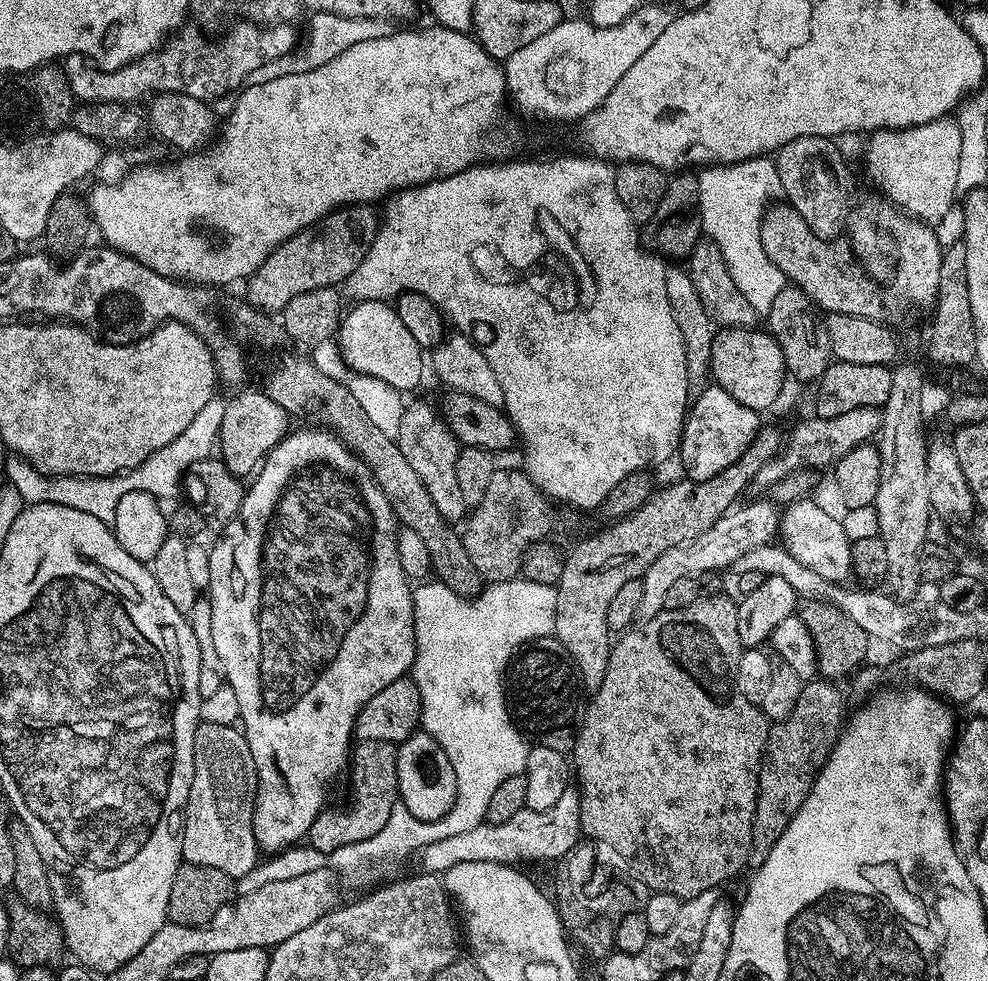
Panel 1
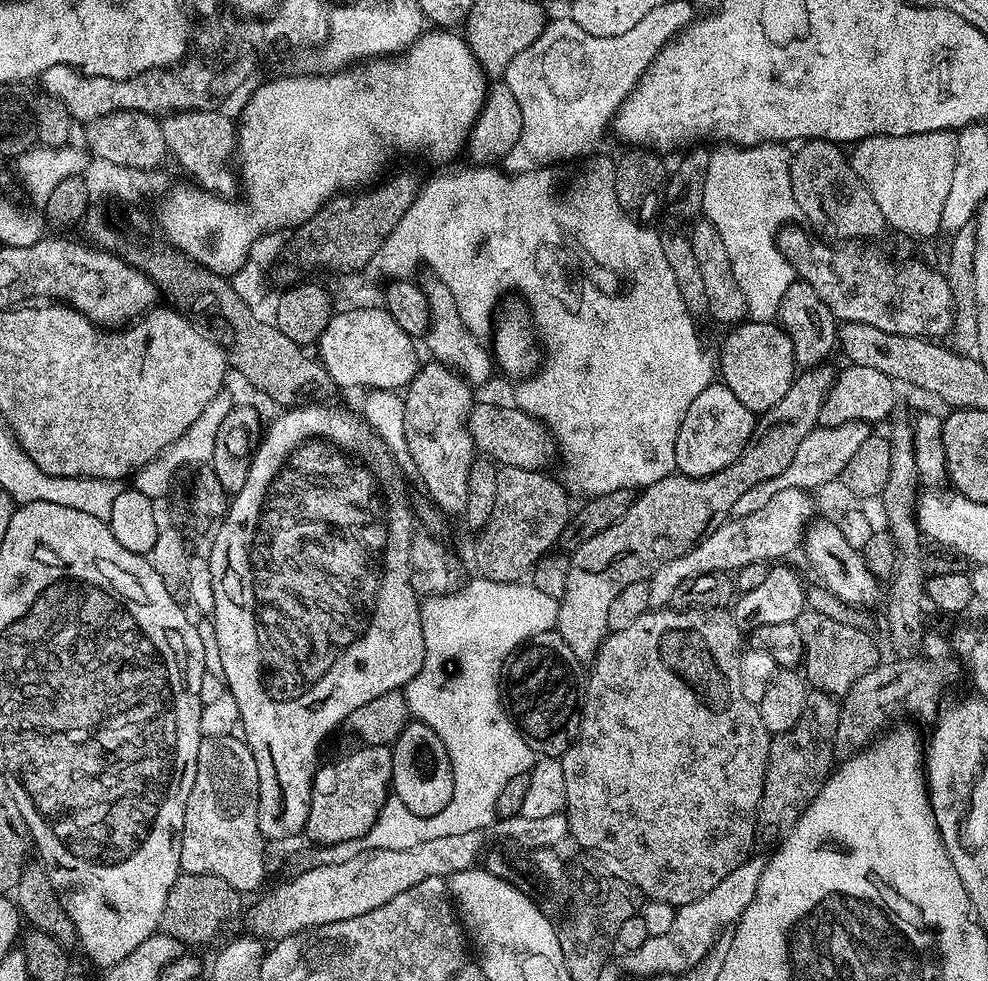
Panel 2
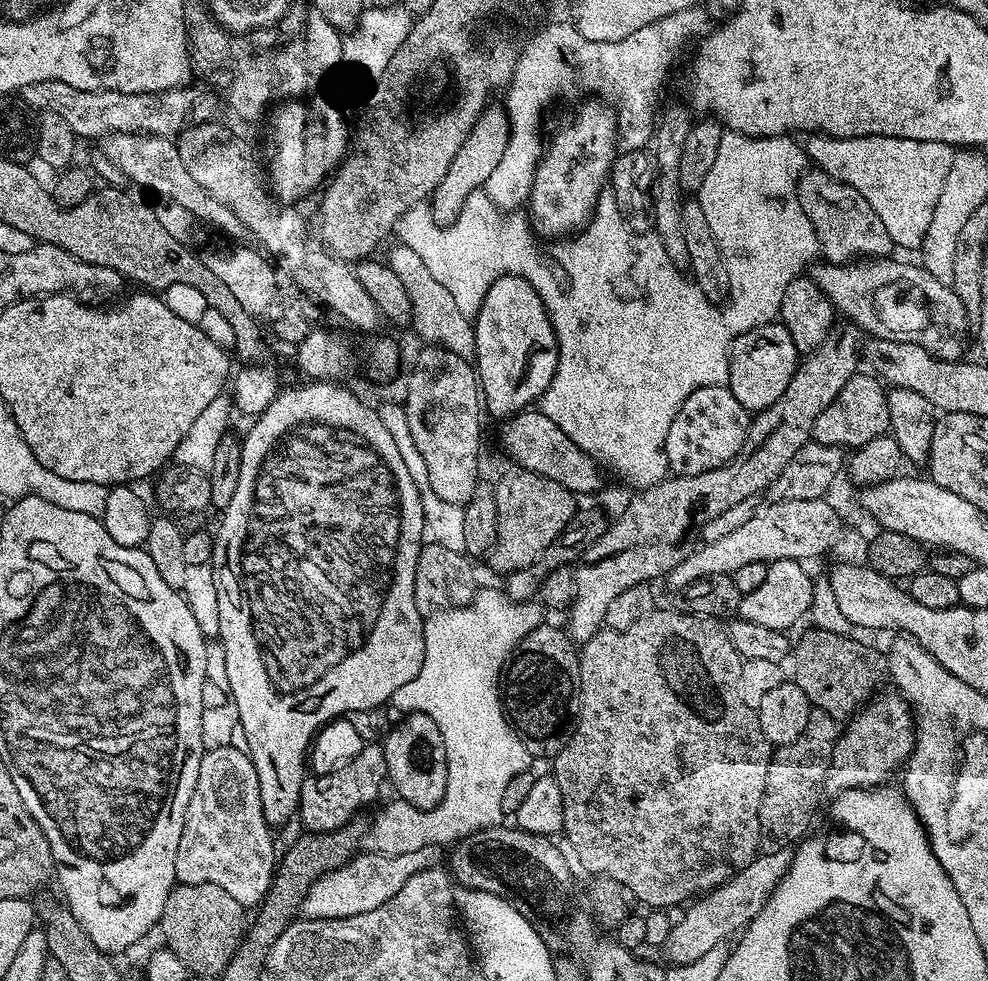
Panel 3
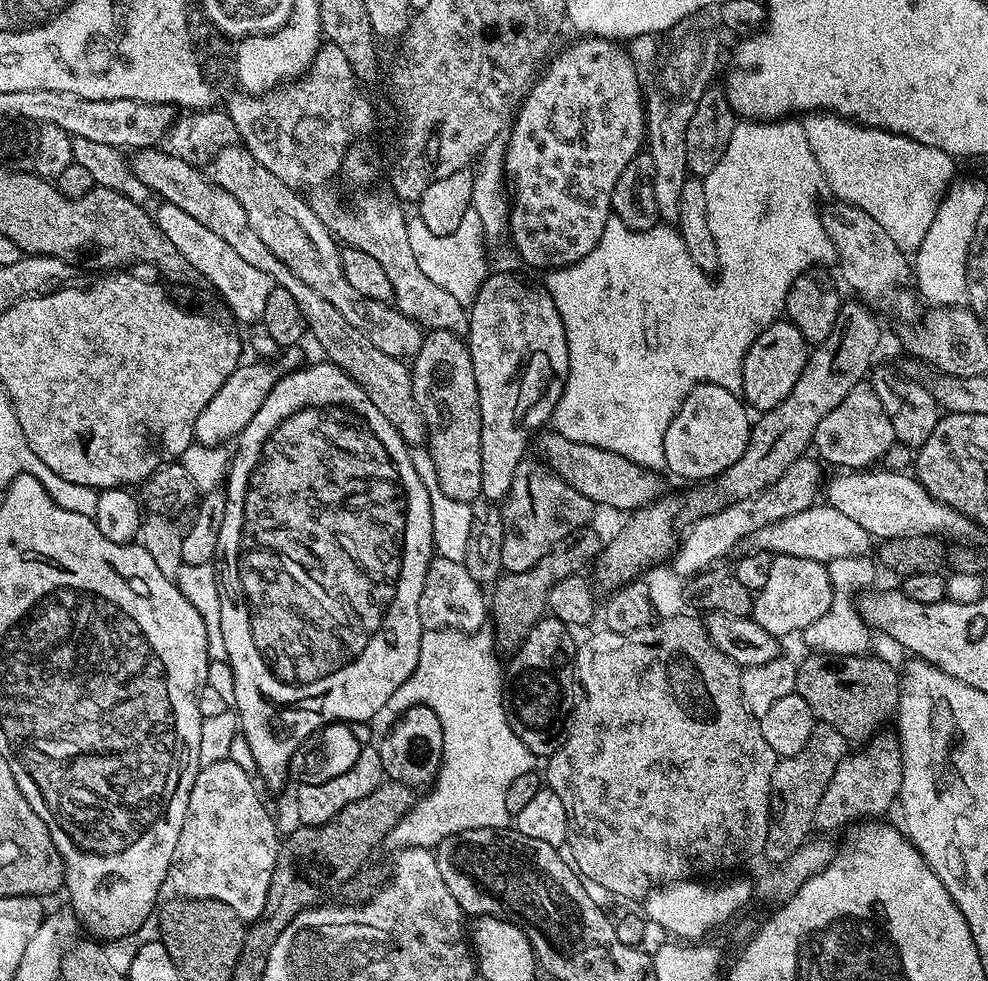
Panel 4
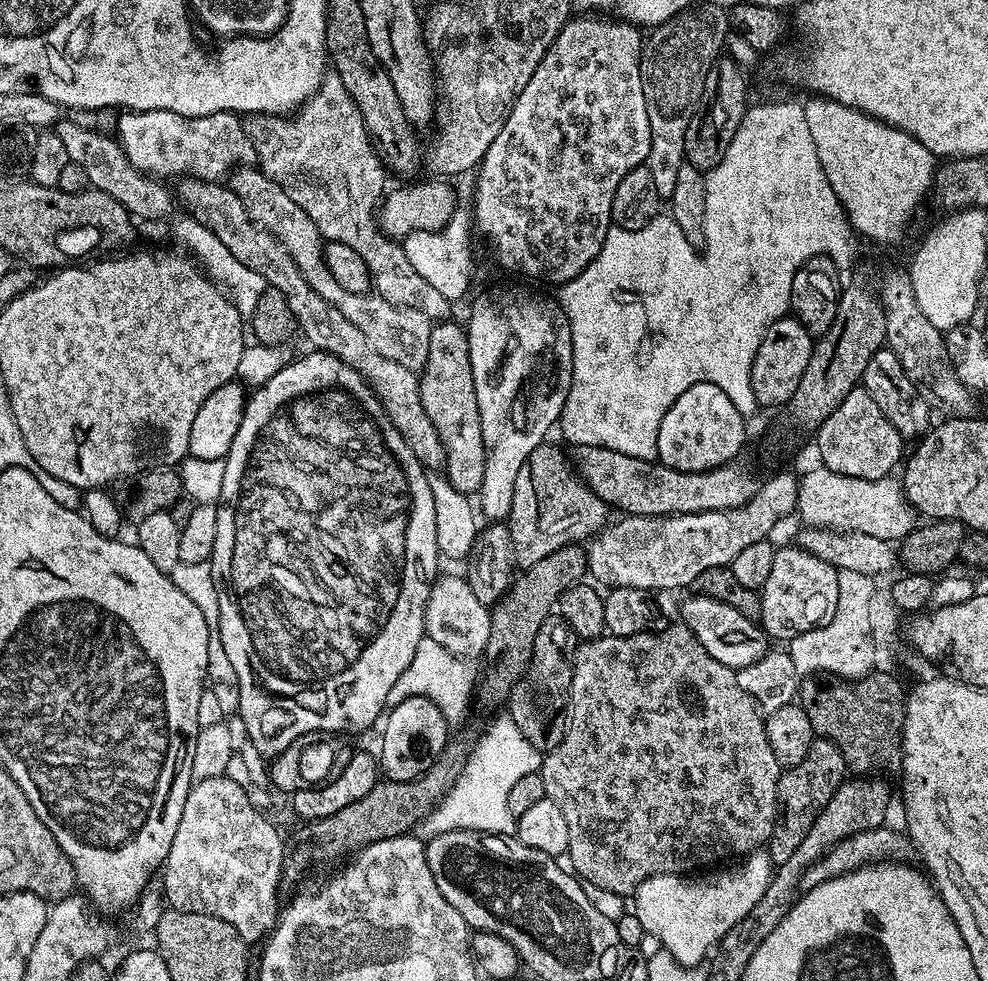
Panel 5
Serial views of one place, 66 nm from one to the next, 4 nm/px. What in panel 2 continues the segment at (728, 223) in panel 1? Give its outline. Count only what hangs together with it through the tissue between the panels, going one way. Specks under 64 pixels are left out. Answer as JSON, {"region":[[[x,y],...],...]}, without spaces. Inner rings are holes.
{"region":[[[724,142],[717,148],[720,149],[712,152],[710,170],[706,174],[706,219],[712,223],[714,230],[718,230],[718,234],[722,234],[726,254],[737,255],[736,232],[740,235],[740,256],[744,261],[741,264],[739,261],[735,269],[742,290],[748,297],[751,319],[772,322],[777,319],[776,311],[782,302],[782,294],[786,294],[786,289],[797,279],[796,272],[780,253],[780,245],[776,241],[778,229],[791,225],[795,221],[792,219],[800,216],[790,186],[790,152],[784,144],[755,144],[742,148],[739,144]],[[720,211],[736,212],[736,232],[728,228],[726,221],[720,220],[716,213]]]}

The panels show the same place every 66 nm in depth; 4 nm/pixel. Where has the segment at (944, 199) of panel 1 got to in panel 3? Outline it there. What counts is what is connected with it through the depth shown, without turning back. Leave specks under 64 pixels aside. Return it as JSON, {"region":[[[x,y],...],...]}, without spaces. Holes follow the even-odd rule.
{"region":[[[812,134],[806,140],[806,156],[821,171],[830,174],[843,184],[854,186],[870,206],[874,206],[874,214],[882,218],[886,226],[886,234],[890,234],[893,245],[900,248],[919,249],[926,238],[926,230],[930,230],[930,218],[934,218],[934,206],[938,206],[938,194],[942,194],[942,186],[946,186],[946,174],[950,174],[950,166],[954,162],[954,149],[946,142],[918,142],[917,140],[895,140],[889,136],[869,136],[861,138],[836,138],[823,134]]]}

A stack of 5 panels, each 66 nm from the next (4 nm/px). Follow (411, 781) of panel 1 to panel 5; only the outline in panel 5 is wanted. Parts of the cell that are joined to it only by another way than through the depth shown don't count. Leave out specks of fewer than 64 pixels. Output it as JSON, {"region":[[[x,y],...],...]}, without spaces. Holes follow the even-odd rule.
{"region":[[[425,696],[406,698],[398,702],[398,706],[388,708],[383,717],[384,733],[380,736],[380,752],[378,763],[383,775],[390,780],[413,780],[421,776],[425,770],[442,754],[442,750],[450,739],[450,722]]]}

